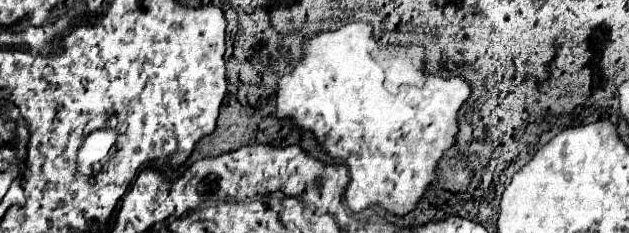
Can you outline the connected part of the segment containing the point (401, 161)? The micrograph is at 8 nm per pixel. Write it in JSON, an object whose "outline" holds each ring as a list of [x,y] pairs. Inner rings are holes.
{"outline":[[[357,21],[337,31],[325,31],[305,41],[305,57],[293,69],[293,73],[281,77],[277,91],[277,117],[291,117],[303,131],[313,131],[323,151],[331,157],[341,157],[349,169],[349,185],[345,199],[351,211],[363,211],[377,203],[383,209],[405,215],[423,197],[429,183],[435,181],[437,161],[445,151],[455,145],[457,135],[457,111],[467,101],[471,89],[463,77],[425,77],[421,85],[399,85],[397,91],[389,91],[385,85],[387,73],[421,73],[423,47],[379,47],[373,41],[371,25]]]}

